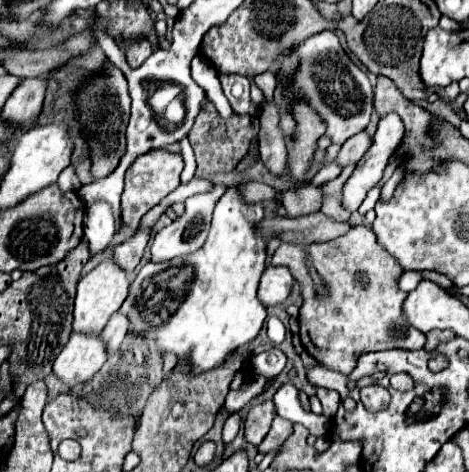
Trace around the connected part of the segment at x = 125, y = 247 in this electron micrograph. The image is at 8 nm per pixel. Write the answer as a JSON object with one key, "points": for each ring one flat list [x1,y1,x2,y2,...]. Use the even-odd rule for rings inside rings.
{"points":[[150,230,146,232,138,232,134,234,128,242,122,242,114,248,114,254,112,254,112,260,128,274,134,272,134,268,138,266,142,254,144,254,144,248,146,248,146,242,148,242,148,234]]}

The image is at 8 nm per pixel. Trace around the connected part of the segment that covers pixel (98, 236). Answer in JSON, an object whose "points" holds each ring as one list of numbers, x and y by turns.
{"points":[[96,202,84,212,84,236,90,242,90,254,104,254,104,250,112,244,116,234,114,216,108,204]]}

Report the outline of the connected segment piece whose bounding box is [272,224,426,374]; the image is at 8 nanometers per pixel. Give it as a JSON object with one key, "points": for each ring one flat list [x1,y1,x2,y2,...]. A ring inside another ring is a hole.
{"points":[[354,226,344,236,328,242,310,244,308,248,298,248,290,244,280,244,272,256,272,264,286,266,292,276,302,284,304,304,300,308,300,340,310,356,318,360,320,366,350,374,356,366,356,356,368,350,386,348,406,348,418,350,426,344,426,334,416,330,402,314,402,302,408,296,398,288,398,276,404,272,398,262,384,252,376,242,376,234,368,226],[306,256,326,280,330,296,320,300,314,294,312,278,306,268],[362,270,368,278,368,286,362,288,354,274]]}

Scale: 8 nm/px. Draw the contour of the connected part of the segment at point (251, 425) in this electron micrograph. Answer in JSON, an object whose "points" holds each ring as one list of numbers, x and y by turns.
{"points":[[272,400,250,408,250,412,244,418,244,428,246,428,246,440,252,446,258,446,264,440,274,416,276,416,276,406]]}

